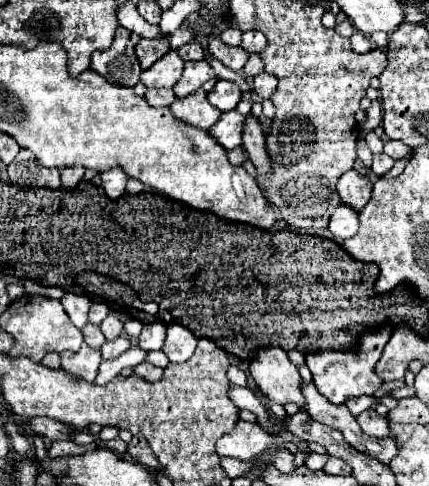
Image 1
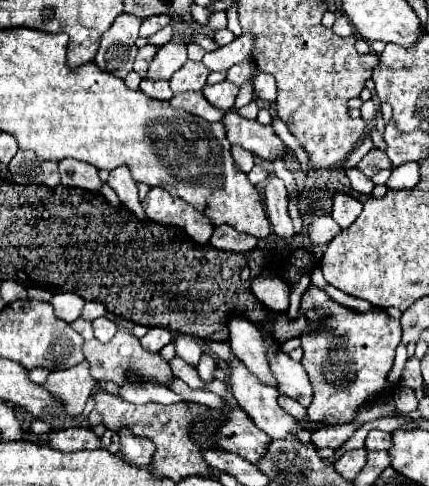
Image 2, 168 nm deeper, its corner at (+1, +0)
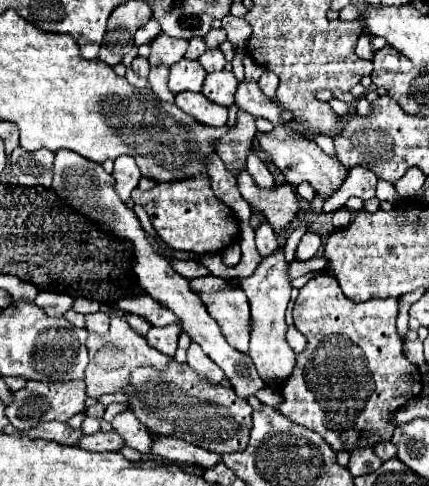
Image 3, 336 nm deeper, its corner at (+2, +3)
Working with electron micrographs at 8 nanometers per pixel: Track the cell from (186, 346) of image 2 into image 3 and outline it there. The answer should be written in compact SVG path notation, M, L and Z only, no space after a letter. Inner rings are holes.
M190 344L190 348L188 348L188 364L198 372L198 374L202 374L202 376L206 376L206 378L210 378L210 382L214 382L214 384L220 384L224 378L226 378L226 374L204 354L204 350L198 346L198 344Z

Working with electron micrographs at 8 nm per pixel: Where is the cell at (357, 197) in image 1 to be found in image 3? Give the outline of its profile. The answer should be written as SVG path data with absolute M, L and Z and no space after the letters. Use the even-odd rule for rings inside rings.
M342 206L340 210L336 210L332 214L332 220L334 220L334 228L344 228L344 226L348 226L348 222L352 222L352 214L346 206Z

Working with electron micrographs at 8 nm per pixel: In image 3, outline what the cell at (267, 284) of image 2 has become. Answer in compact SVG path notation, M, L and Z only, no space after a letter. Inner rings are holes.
M282 248L278 252L274 252L272 256L266 256L260 266L256 268L256 272L240 282L242 290L248 296L250 302L250 310L252 310L252 322L254 322L254 330L250 336L250 358L260 374L260 378L274 386L274 390L280 388L280 384L288 378L288 374L292 374L294 370L294 362L296 362L296 354L292 352L292 348L286 342L286 308L290 302L290 280L288 280L288 264L284 260Z

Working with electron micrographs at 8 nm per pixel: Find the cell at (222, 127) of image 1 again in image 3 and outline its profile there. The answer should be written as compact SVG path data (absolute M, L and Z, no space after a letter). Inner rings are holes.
M282 126L274 128L270 134L260 134L258 136L258 144L260 144L260 148L264 152L270 154L272 162L284 172L288 184L298 186L302 182L308 182L314 188L314 192L324 196L324 198L330 198L342 186L342 182L348 176L348 170L338 160L334 160L328 154L324 154L314 140L298 136L298 134L290 134Z

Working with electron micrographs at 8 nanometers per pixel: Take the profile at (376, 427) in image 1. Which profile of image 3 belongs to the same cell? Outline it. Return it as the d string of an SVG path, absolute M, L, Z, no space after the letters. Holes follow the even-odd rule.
M382 442L382 444L376 444L374 446L374 452L386 462L386 460L392 460L396 458L396 446L392 442Z

